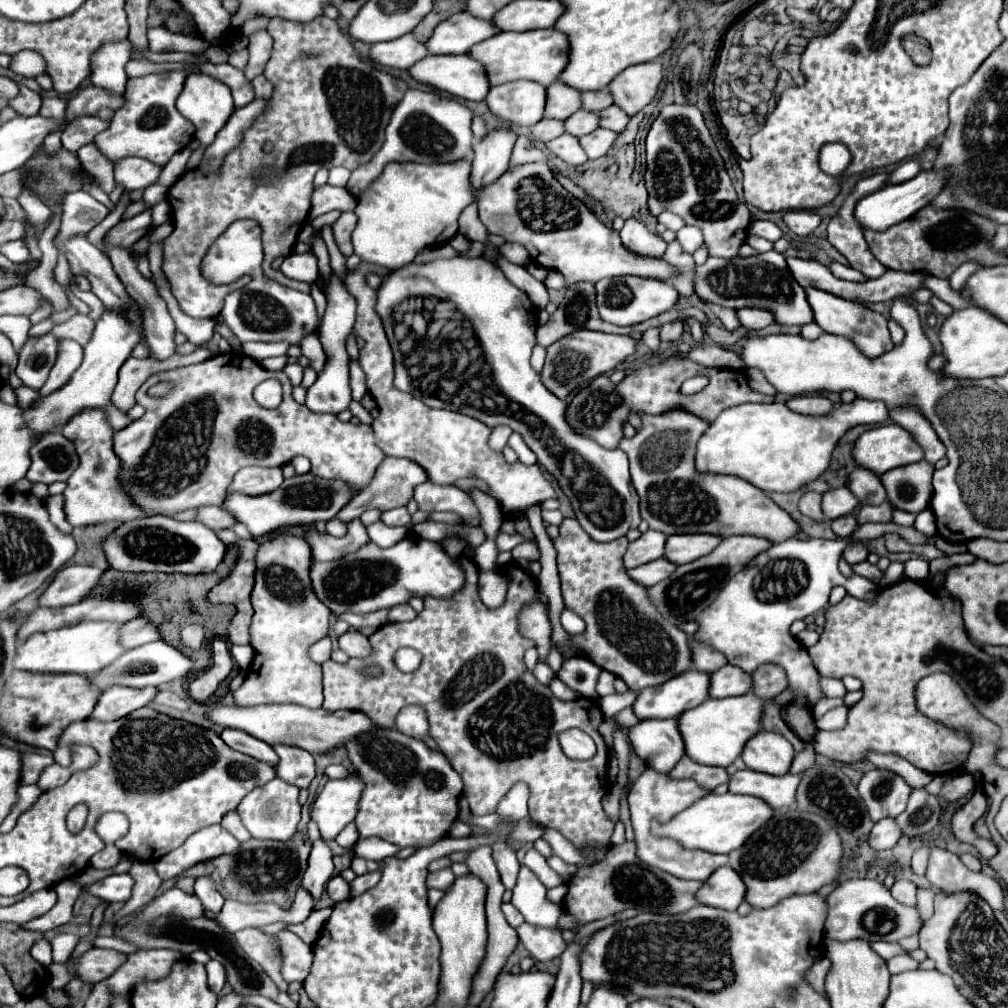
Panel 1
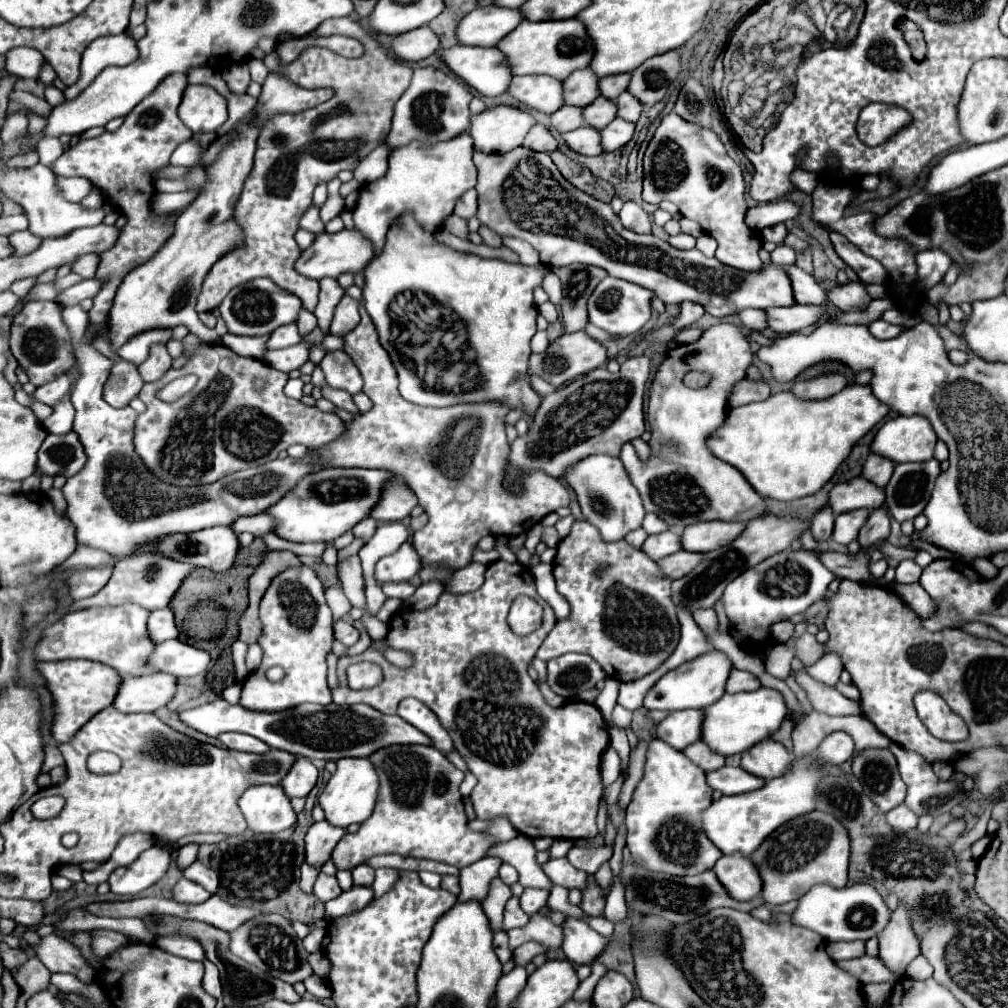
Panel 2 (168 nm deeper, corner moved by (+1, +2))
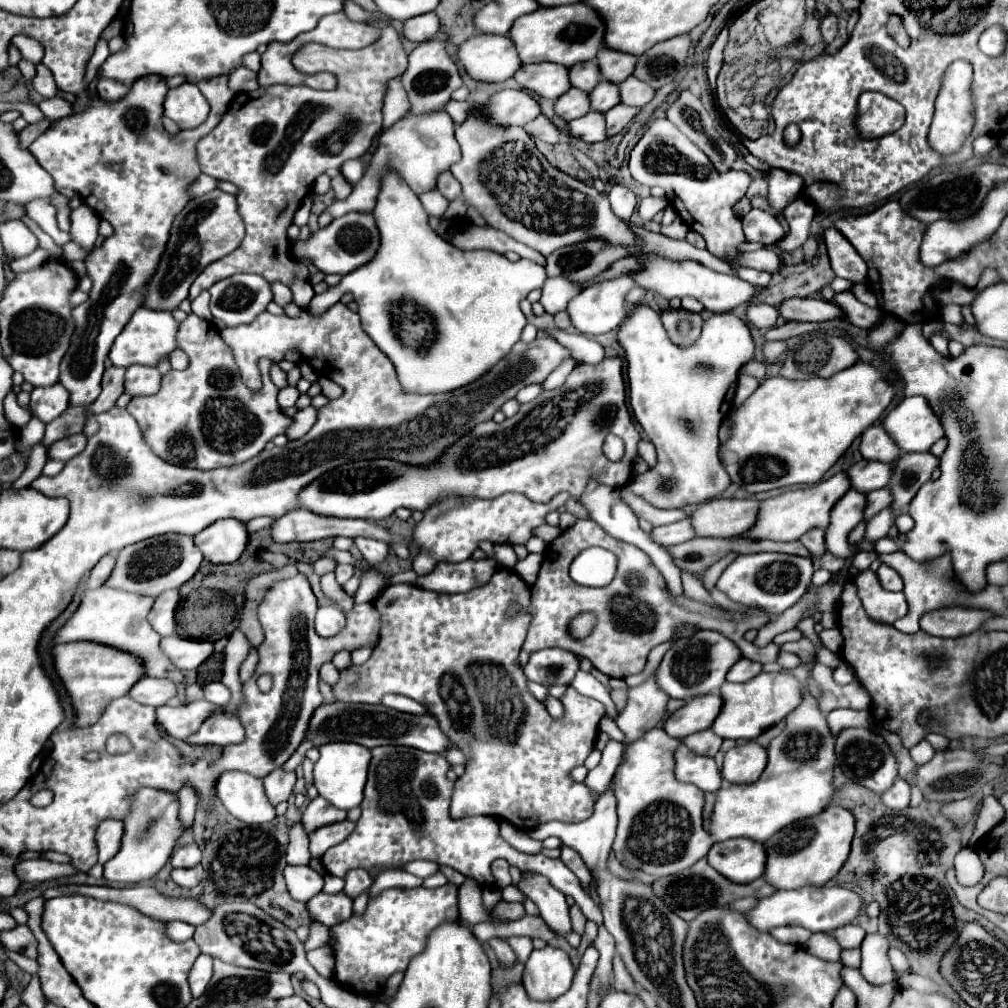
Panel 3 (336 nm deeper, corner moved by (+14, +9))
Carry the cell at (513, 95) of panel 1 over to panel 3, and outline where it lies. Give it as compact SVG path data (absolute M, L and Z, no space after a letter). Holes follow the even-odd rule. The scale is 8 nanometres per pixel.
M556 63L522 65L512 79L526 91L536 93L542 99L558 99L570 89L568 69Z

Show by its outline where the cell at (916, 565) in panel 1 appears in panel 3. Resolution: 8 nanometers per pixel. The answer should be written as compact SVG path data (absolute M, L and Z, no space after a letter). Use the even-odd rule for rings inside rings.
M882 563L876 573L878 573L878 579L880 579L880 583L882 583L884 589L888 589L888 591L902 591L904 583L902 583L902 579L898 577L896 569L892 569L892 567L888 567L888 565Z

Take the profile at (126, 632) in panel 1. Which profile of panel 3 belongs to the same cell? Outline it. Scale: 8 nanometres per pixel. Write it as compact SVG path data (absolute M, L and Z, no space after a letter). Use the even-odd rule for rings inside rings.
M170 589L156 597L152 611L148 613L148 623L156 633L160 635L172 635L174 633L174 611L178 605L178 589Z

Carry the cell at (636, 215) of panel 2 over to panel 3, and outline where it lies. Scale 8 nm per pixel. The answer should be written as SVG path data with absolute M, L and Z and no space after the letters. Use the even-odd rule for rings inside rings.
M614 185L608 193L608 199L610 199L610 207L614 211L616 217L628 221L636 209L636 197L630 189L626 189L624 185Z

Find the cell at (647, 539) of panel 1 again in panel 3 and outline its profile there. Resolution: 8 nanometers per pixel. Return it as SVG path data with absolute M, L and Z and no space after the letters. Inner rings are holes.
M684 519L684 521L678 521L678 523L654 527L650 537L660 547L670 547L670 545L678 545L678 543L684 543L684 541L692 539L694 531L692 531L692 525L690 525L690 519Z

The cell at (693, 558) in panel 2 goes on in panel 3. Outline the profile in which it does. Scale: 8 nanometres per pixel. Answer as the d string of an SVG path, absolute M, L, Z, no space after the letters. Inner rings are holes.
M694 537L690 541L684 541L680 545L672 545L666 549L670 557L674 559L674 565L682 571L702 571L708 569L712 563L722 559L726 553L736 551L736 553L760 553L760 551L778 551L778 553L788 553L788 555L810 555L808 549L800 541L792 543L776 543L776 541L750 541L750 539L704 539L704 537Z

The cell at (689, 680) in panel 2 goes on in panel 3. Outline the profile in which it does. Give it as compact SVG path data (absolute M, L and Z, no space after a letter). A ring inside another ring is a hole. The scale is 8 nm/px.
M698 631L692 637L678 639L672 649L664 655L660 667L656 669L658 687L672 699L692 699L696 695L718 693L720 685L726 681L728 669L740 659L740 649L718 631Z

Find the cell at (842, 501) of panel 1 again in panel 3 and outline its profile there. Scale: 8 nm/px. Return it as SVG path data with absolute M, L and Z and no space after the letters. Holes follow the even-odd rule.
M858 461L848 471L850 487L860 493L870 493L888 485L888 477L892 475L892 465L878 461Z

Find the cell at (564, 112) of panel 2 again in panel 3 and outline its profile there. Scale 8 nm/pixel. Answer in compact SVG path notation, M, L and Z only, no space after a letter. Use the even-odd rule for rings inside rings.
M570 89L568 93L564 93L560 99L556 99L554 103L554 113L558 117L562 117L564 121L572 121L578 119L582 115L586 115L590 111L590 101L588 101L588 93L580 91L580 89Z

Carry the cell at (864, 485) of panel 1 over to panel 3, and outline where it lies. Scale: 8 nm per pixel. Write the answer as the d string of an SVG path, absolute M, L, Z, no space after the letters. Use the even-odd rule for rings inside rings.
M872 425L868 431L864 431L860 437L858 449L866 461L892 463L900 455L900 449L888 437L888 433L882 429L882 425Z

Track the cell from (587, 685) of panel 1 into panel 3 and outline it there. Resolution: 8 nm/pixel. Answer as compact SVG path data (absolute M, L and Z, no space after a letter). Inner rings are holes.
M542 649L530 655L528 665L524 667L524 675L530 681L540 685L570 685L574 675L580 671L578 655L566 649Z

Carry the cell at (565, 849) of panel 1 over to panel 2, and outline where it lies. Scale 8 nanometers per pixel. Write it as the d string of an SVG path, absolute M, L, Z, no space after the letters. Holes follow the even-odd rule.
M573 846L567 854L567 860L579 870L583 870L587 874L595 874L599 870L599 866L611 858L611 854L613 854L613 850L607 846L599 846L599 848Z

